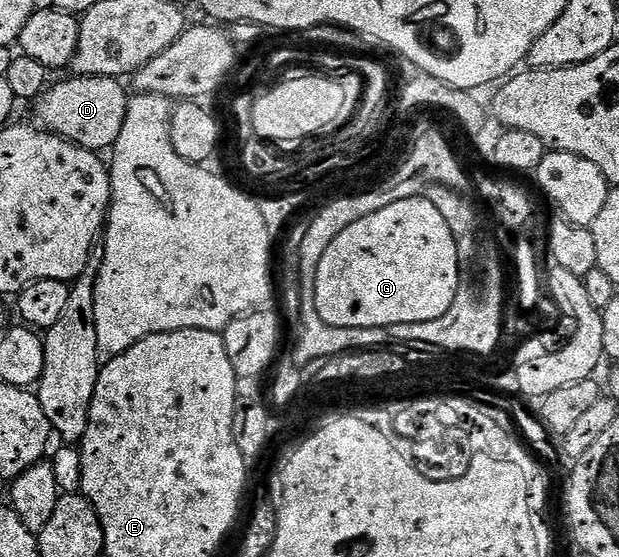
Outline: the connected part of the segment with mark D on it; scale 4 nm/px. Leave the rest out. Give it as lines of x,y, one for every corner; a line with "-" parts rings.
71,75
68,81
59,81
54,85
55,82
38,98
38,124
46,132
56,133
82,149
107,151
114,147
121,135
121,126
125,124
129,100
129,93
123,90
124,82
114,77

